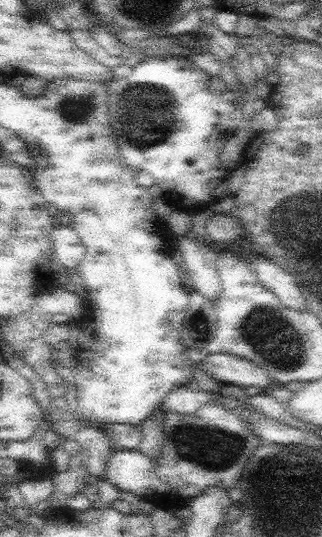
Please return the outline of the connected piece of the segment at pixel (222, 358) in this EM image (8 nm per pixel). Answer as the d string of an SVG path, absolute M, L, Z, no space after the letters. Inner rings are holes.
M207 355L203 362L193 365L223 384L239 386L244 390L247 387L267 390L267 386L278 386L275 377L265 372L265 368L237 355Z

